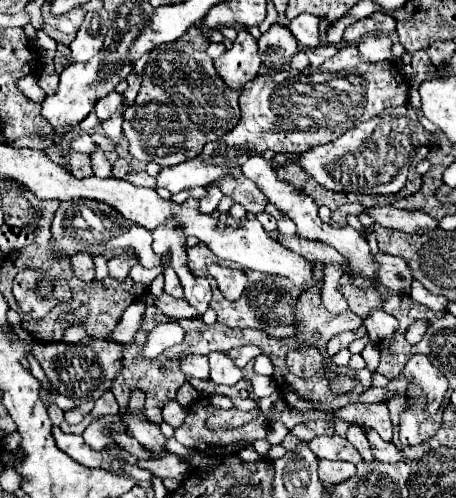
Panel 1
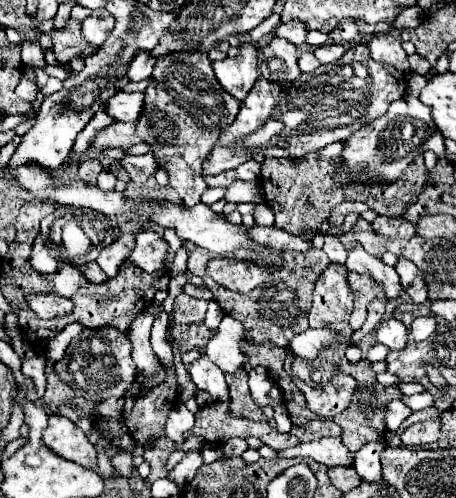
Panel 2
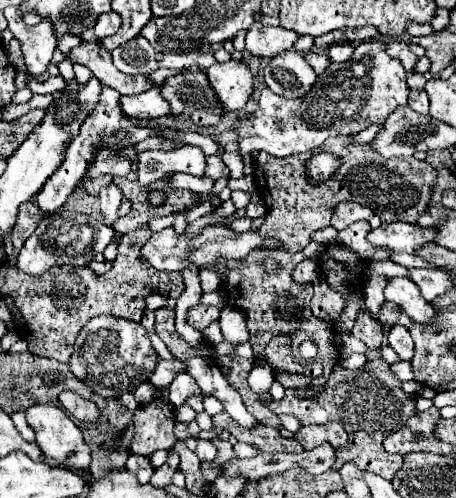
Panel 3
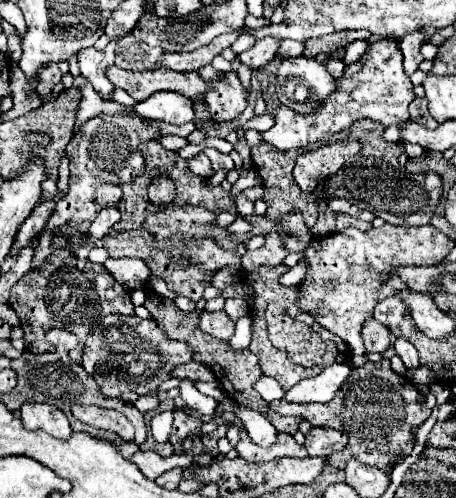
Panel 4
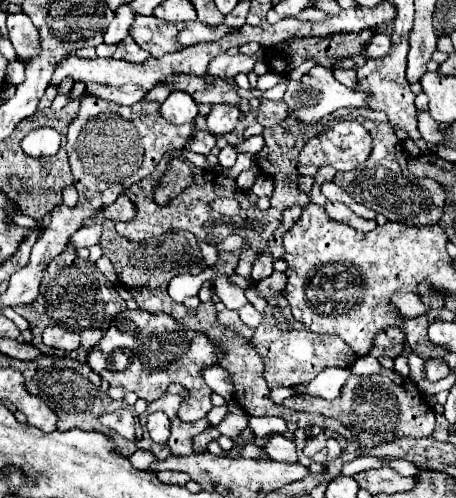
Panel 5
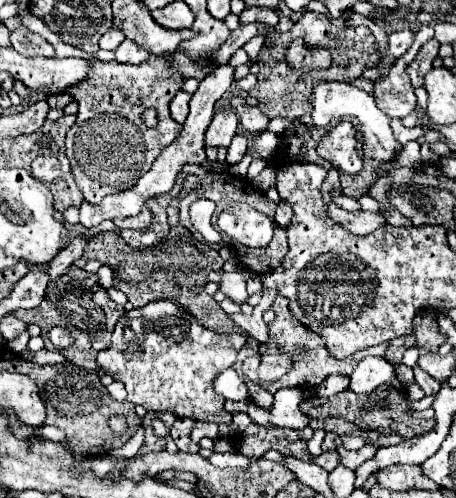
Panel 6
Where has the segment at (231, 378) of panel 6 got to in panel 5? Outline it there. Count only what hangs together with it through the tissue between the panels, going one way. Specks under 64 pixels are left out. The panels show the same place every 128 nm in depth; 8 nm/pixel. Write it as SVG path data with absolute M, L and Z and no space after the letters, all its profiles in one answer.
M214 364L214 366L208 366L208 368L200 370L200 376L204 378L204 382L206 382L216 394L220 394L220 396L226 398L226 400L232 398L232 382L230 382L230 378L228 378L228 374L226 374L224 368L220 368L218 364Z

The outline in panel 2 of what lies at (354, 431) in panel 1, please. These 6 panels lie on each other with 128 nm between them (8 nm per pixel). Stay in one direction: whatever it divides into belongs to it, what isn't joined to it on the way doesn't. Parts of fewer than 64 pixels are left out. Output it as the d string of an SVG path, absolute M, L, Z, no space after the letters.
M384 440L368 442L356 452L354 456L354 468L360 474L362 480L368 482L380 482L382 480L382 468L380 468L380 452L386 446Z

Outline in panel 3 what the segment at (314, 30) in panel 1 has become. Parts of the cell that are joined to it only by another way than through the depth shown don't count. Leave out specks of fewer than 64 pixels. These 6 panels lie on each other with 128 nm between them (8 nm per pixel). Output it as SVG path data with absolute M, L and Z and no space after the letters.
M256 14L256 24L246 32L248 52L254 56L276 56L282 50L292 50L294 42L298 40L298 32L286 30L286 28L272 28L260 24L260 14Z

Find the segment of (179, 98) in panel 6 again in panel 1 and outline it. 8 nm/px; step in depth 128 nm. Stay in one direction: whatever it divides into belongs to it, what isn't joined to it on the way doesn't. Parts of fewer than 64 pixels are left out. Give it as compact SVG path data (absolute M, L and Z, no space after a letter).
M110 92L108 96L104 96L104 98L100 98L100 100L96 102L94 112L96 112L96 116L98 116L100 120L106 120L106 118L110 118L110 114L112 114L122 102L124 102L122 94L118 94L118 92Z

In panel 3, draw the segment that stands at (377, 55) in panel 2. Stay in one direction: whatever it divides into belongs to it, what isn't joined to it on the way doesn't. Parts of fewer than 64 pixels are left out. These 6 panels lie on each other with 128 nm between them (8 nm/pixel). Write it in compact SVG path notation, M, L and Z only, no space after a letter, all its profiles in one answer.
M394 40L394 42L388 42L388 44L386 44L386 52L388 52L392 58L400 60L406 72L412 72L412 70L414 70L414 64L416 64L418 56L410 52L410 48L408 48L408 44L406 44L404 40Z

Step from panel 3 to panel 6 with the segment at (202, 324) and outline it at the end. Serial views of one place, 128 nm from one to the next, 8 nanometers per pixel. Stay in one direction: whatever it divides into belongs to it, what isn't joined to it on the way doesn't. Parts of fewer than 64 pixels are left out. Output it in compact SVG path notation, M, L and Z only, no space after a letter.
M254 312L250 316L244 316L244 314L232 314L230 320L234 324L238 324L248 336L252 336L254 340L258 342L266 342L268 340L268 328L266 328L266 322L262 320L262 312Z

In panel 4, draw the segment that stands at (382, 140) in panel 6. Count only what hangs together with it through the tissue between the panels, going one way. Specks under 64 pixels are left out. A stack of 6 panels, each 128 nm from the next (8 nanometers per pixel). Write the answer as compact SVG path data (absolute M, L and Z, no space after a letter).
M306 56L282 60L274 76L280 104L290 106L298 114L310 114L334 88L336 84L328 70Z

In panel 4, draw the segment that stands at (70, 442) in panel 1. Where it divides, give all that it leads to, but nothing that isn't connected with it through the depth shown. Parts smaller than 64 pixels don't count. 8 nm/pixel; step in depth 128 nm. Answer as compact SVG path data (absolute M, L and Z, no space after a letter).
M24 404L22 422L28 430L42 430L58 440L68 440L68 436L72 436L72 426L64 412L50 404Z

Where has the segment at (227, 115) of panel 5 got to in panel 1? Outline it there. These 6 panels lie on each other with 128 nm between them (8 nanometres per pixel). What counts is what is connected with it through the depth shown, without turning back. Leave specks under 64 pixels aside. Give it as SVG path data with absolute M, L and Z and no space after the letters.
M238 28L238 38L234 40L232 48L214 62L222 80L234 90L250 82L258 74L260 64L262 60L258 54L256 38L244 28Z

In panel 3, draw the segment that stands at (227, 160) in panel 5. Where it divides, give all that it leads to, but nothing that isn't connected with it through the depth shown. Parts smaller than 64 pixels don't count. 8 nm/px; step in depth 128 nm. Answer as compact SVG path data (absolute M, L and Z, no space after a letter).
M208 156L208 158L206 158L204 176L212 178L212 180L218 180L220 176L226 176L226 174L228 174L228 168L226 168L226 164L224 164L218 156Z

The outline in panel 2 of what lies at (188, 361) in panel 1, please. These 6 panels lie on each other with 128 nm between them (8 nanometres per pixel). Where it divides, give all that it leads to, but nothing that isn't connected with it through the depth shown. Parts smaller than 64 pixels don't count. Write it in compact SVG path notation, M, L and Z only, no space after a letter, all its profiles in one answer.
M202 356L202 358L198 358L198 362L190 364L188 372L190 372L196 388L210 392L210 396L214 400L230 400L224 374L220 372L220 368L216 364L212 364L208 360L208 356Z

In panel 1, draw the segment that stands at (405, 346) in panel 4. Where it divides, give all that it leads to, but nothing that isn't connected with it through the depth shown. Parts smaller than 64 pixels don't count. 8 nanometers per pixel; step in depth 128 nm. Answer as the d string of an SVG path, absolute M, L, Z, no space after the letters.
M376 308L376 312L370 312L366 318L364 318L364 326L366 326L366 332L368 336L378 342L386 336L392 336L392 332L396 332L398 328L398 322L394 316L386 314L384 310Z

